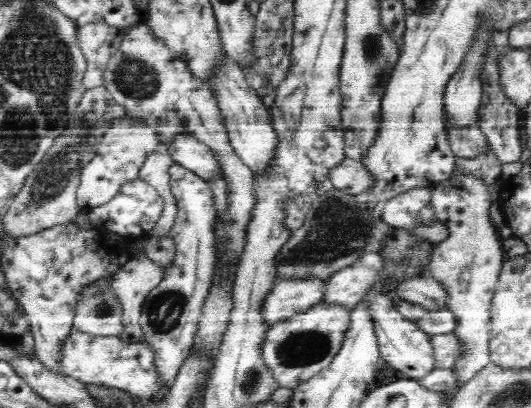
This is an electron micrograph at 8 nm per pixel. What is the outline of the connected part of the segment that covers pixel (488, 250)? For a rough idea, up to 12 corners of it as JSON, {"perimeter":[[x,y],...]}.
{"perimeter":[[485,178],[435,184],[450,234],[422,275],[447,288],[466,352],[461,384],[492,362],[491,302],[504,261]]}

